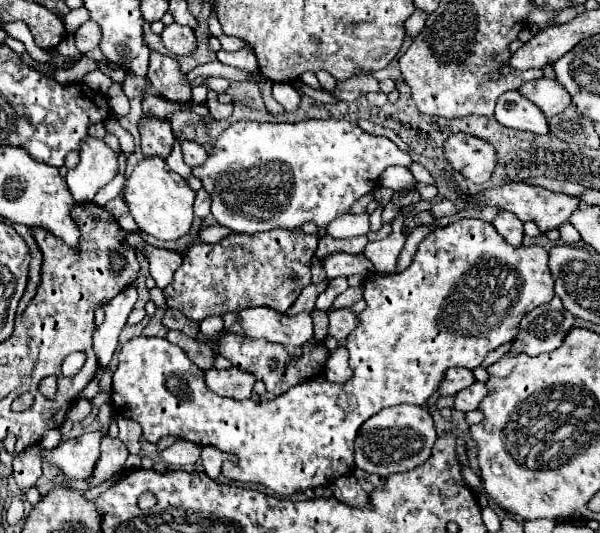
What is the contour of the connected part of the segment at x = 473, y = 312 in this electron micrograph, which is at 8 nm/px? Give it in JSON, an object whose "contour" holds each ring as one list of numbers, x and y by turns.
{"contour":[[463,218,433,230,419,244,419,250,405,272,391,276,371,274,363,284,367,308,359,314,361,324,347,338,353,376,345,384,307,380,273,400,231,400,217,396,207,388,203,370,191,364,181,348,169,344,165,338,139,336,123,344,119,352,111,394,115,414,139,422,143,438,151,444,157,444,163,436,177,436,199,446,235,452,239,464,223,462,221,474,225,478,263,484,281,496,291,496,307,488,333,484,339,476,349,474,353,470,353,442,357,428,367,418,385,406,427,404,451,366,477,368,487,352,513,342,519,332,519,322,527,312,553,298,547,250,543,246,513,248,511,244,505,244,505,238,493,230,489,222,473,218]]}

